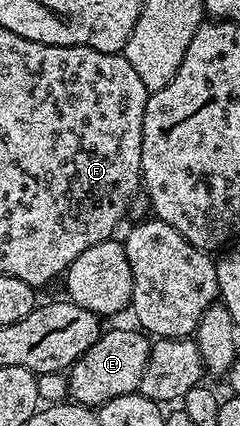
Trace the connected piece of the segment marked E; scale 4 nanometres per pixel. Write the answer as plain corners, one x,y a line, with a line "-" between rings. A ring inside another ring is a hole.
118,327
115,331
103,330
96,342
69,368
70,395
73,402
83,407
97,409
112,397
132,395
138,391
140,381
144,377
144,369
148,365
151,340
141,330
125,331

